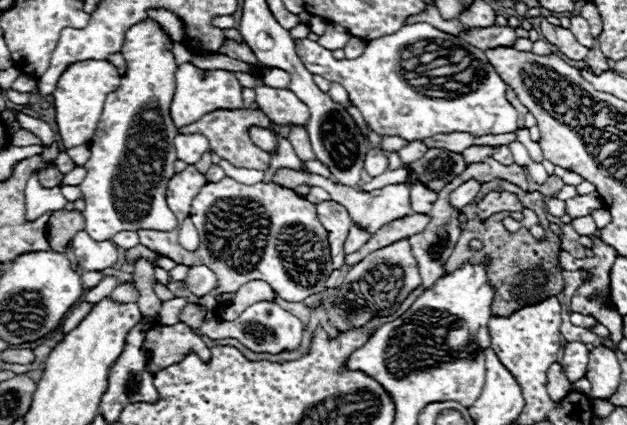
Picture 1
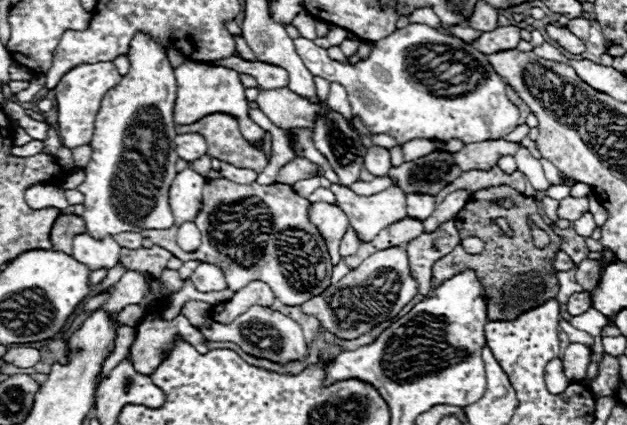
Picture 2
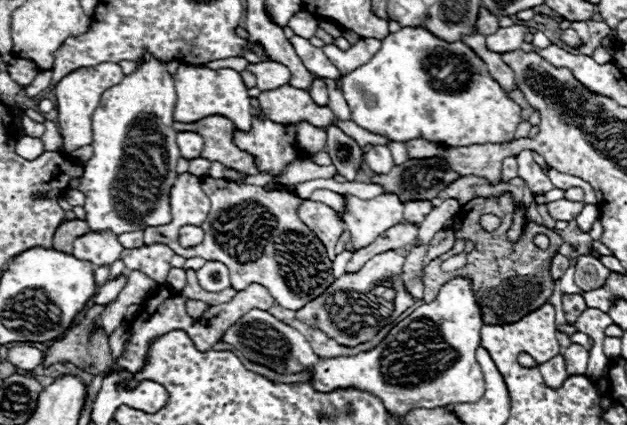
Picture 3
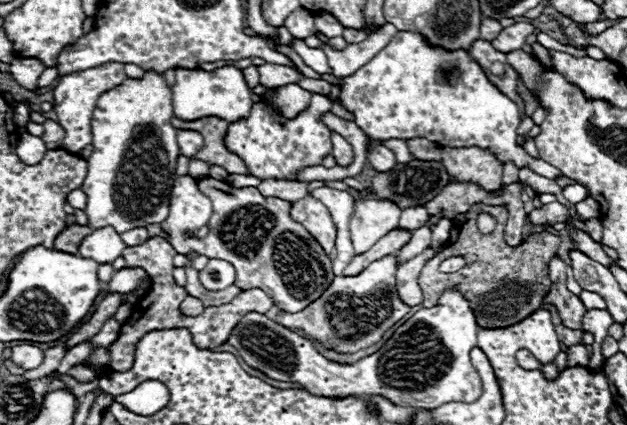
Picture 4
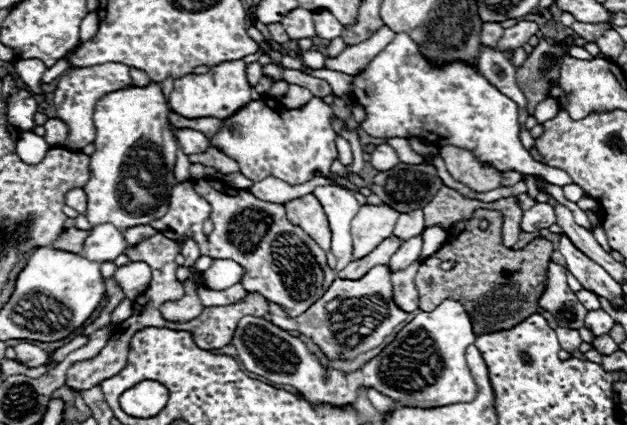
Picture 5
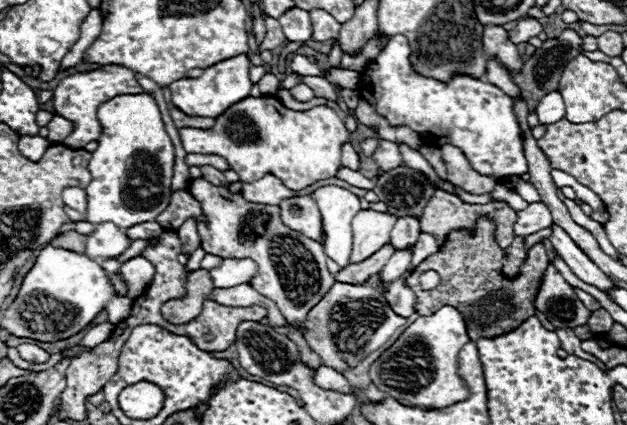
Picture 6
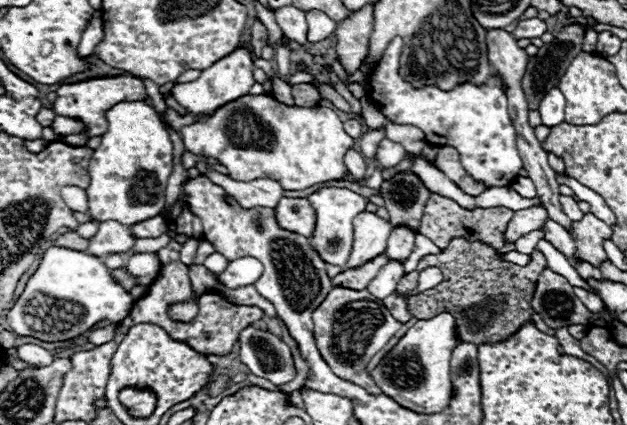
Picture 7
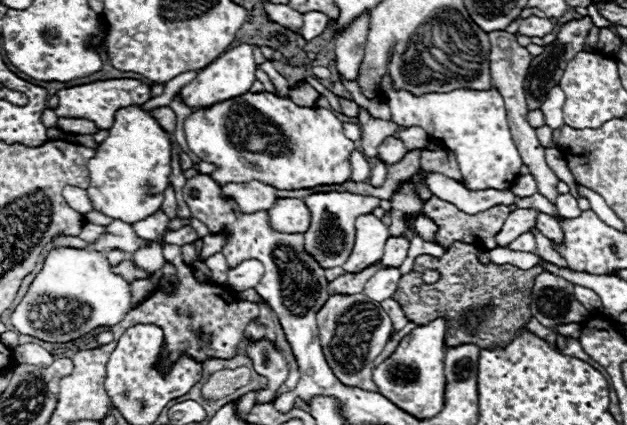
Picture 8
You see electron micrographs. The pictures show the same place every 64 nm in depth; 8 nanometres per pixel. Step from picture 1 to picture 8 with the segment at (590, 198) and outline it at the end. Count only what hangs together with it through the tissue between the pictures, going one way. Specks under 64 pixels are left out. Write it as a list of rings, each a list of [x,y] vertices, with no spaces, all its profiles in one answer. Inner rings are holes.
[[[528,208],[528,210],[514,210],[512,216],[508,216],[508,220],[504,222],[500,234],[496,236],[496,242],[500,246],[508,246],[510,242],[514,242],[520,234],[524,232],[530,232],[534,226],[536,226],[536,216],[540,212],[534,210],[534,208]]]

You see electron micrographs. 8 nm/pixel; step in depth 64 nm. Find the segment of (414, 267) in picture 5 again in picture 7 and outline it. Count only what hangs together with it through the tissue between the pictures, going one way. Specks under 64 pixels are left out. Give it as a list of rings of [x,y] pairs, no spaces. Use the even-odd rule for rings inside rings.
[[[392,294],[392,296],[388,296],[388,298],[384,298],[384,306],[392,312],[392,316],[396,318],[396,320],[400,320],[400,322],[408,322],[410,318],[412,318],[412,314],[408,312],[408,302],[406,302],[406,298],[402,298],[400,294]]]

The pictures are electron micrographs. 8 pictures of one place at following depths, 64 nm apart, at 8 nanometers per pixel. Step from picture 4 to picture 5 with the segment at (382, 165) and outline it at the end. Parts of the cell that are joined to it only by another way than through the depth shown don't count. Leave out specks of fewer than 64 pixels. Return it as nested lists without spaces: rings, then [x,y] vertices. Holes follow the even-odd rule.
[[[378,144],[376,150],[370,154],[370,164],[378,170],[378,172],[386,172],[390,168],[394,168],[396,164],[400,164],[396,152],[392,146],[388,144]]]

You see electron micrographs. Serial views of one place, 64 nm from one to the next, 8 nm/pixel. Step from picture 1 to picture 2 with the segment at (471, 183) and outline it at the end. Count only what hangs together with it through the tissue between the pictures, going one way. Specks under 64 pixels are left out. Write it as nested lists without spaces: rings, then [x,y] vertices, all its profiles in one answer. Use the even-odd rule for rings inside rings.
[[[452,192],[446,196],[446,200],[432,212],[432,216],[428,216],[428,220],[424,220],[424,230],[434,230],[440,222],[456,216],[460,212],[460,208],[464,208],[464,204],[468,204],[470,200],[470,192]]]

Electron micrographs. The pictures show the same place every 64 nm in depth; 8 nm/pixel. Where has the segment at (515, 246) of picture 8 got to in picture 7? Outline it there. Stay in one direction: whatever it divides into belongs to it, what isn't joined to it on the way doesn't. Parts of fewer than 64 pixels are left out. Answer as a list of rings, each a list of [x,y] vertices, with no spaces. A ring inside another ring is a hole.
[[[536,230],[536,232],[530,232],[530,234],[526,234],[526,236],[522,236],[518,242],[516,242],[516,248],[518,248],[518,252],[524,252],[524,254],[530,254],[534,248],[536,248],[536,244],[540,242],[544,238],[544,232],[542,230]]]

